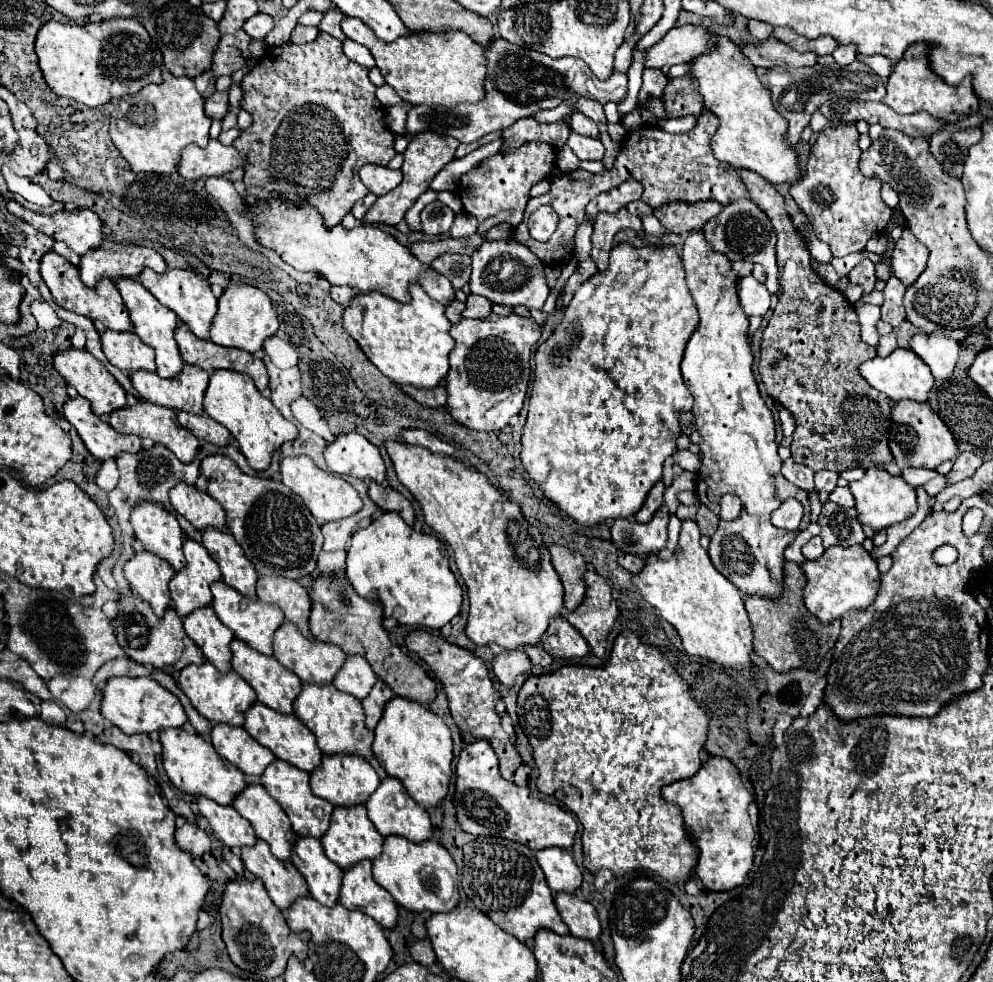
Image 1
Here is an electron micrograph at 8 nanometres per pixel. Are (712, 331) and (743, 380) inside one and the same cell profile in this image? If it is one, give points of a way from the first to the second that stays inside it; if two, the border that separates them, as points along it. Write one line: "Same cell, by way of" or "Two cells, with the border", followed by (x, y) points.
Same cell, by way of (727, 356)

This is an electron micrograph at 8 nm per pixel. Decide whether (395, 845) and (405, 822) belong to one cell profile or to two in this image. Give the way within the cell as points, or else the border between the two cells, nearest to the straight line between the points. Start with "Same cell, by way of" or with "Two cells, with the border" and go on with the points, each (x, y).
Two cells, with the border (384, 837), (398, 834), (413, 842), (424, 842), (433, 838)

